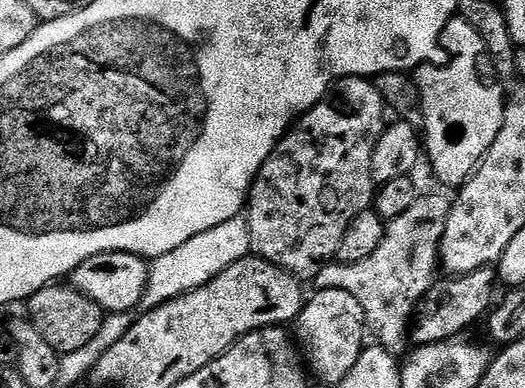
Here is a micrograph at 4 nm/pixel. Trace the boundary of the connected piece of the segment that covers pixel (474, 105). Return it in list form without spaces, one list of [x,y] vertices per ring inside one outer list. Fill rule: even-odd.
[[[454,16],[440,36],[440,48],[452,58],[445,65],[429,63],[415,70],[416,85],[420,88],[420,106],[424,109],[422,126],[422,149],[426,161],[432,164],[432,173],[444,185],[459,187],[467,183],[469,177],[480,167],[480,160],[490,151],[494,139],[498,139],[498,131],[502,131],[504,122],[504,106],[506,92],[499,85],[494,72],[494,62],[488,55],[488,49],[482,43],[482,35],[466,23],[466,19]]]

